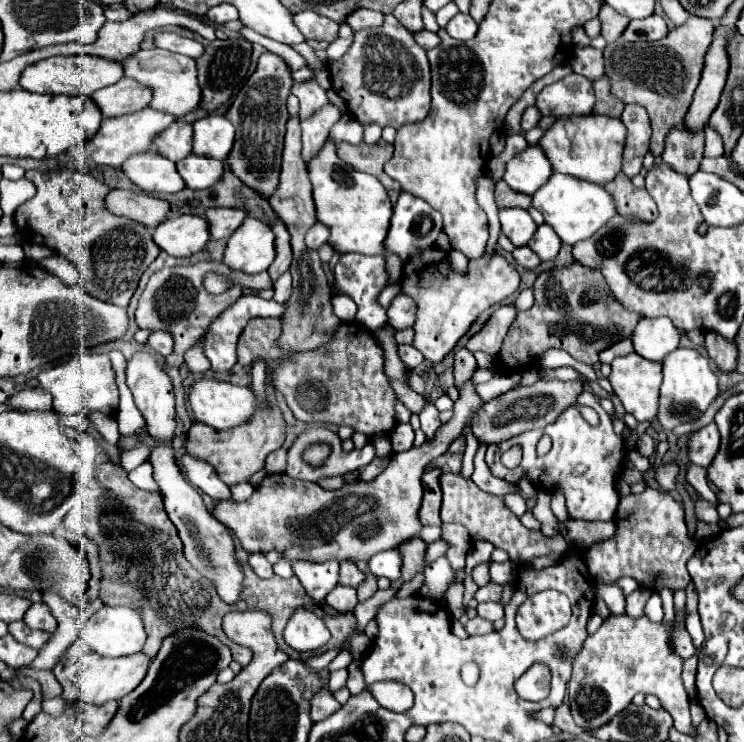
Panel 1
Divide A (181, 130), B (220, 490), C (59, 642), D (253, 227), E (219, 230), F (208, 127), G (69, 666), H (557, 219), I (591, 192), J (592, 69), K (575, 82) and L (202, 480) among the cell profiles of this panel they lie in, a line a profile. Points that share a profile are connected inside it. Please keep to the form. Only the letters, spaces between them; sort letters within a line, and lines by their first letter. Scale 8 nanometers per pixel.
A
B L
C
D
E
F
G
H I
J
K

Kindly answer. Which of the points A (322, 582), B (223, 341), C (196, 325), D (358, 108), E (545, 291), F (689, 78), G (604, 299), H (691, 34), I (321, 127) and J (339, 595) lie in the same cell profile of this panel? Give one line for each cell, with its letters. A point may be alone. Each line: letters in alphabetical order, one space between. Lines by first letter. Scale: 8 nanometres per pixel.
A
B
C
D
E G
F H
I
J

